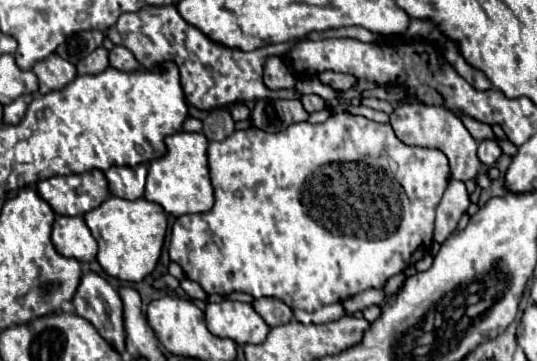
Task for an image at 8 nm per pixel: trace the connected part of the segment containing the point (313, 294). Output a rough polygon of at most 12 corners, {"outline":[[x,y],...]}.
{"outline":[[391,124],[209,142],[171,260],[313,312],[431,248]]}

